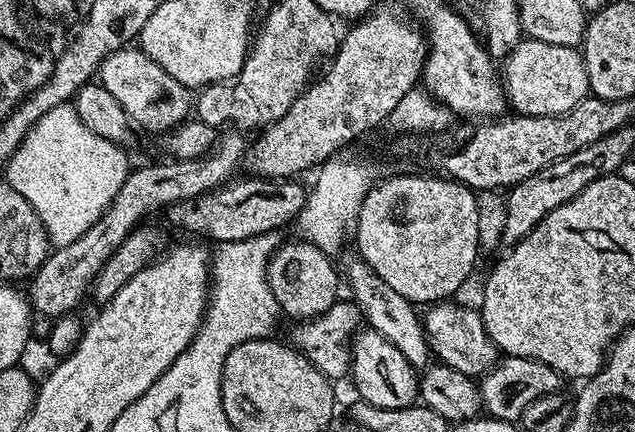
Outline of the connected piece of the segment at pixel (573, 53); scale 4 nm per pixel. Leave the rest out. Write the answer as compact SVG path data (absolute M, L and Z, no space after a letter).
M524 37L517 45L512 46L511 53L502 59L501 81L510 109L516 115L529 118L533 116L556 118L559 114L569 112L573 108L577 108L577 104L581 104L583 98L588 97L591 89L589 76L585 72L582 53L576 47L562 46L561 44L545 44L541 40L529 37Z

